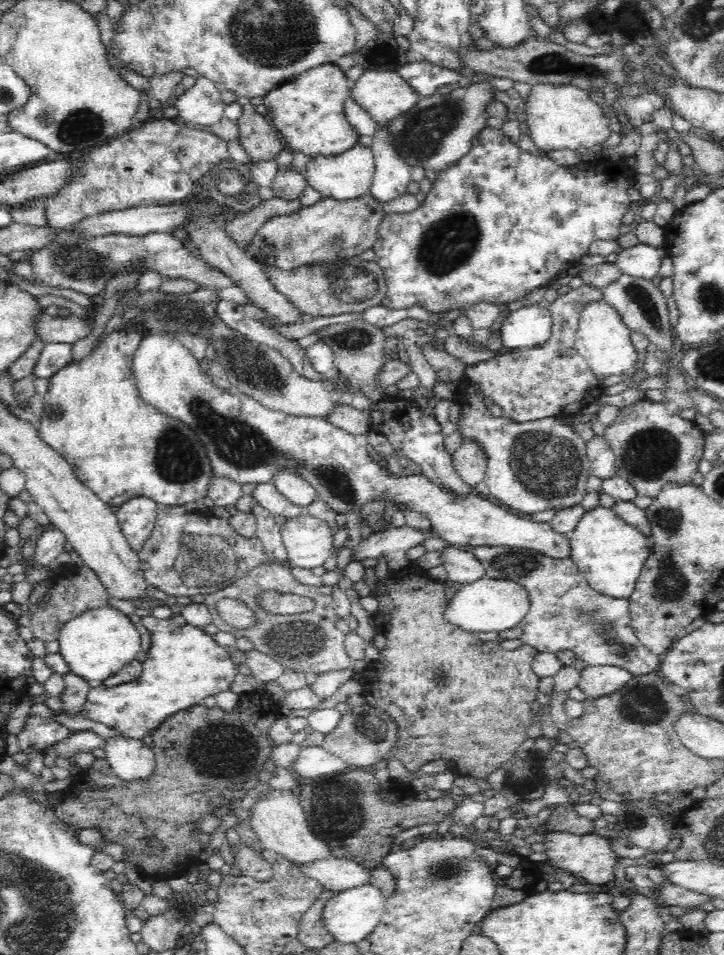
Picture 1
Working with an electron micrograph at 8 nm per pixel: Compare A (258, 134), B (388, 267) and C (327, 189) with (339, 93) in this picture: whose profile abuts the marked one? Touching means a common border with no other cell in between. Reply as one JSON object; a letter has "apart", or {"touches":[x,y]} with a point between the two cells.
{"A":{"touches":[269,120]},"B":"apart","C":{"touches":[334,154]}}

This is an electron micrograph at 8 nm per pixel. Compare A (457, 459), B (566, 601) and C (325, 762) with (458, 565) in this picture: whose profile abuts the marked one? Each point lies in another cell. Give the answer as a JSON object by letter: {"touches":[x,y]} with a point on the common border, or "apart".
{"A":"apart","B":{"touches":[479,561]},"C":"apart"}

